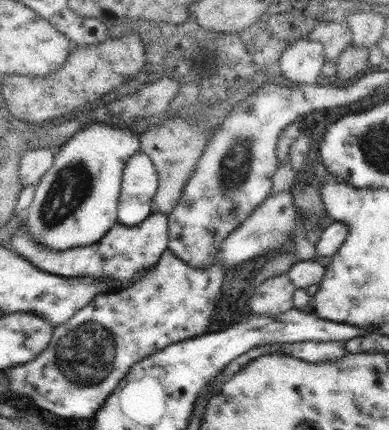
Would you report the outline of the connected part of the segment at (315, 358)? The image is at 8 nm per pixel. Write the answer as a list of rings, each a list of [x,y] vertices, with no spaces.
[[[280,342],[280,352],[272,354],[276,358],[292,358],[292,360],[306,360],[306,362],[322,362],[322,360],[336,360],[346,354],[342,342]]]

